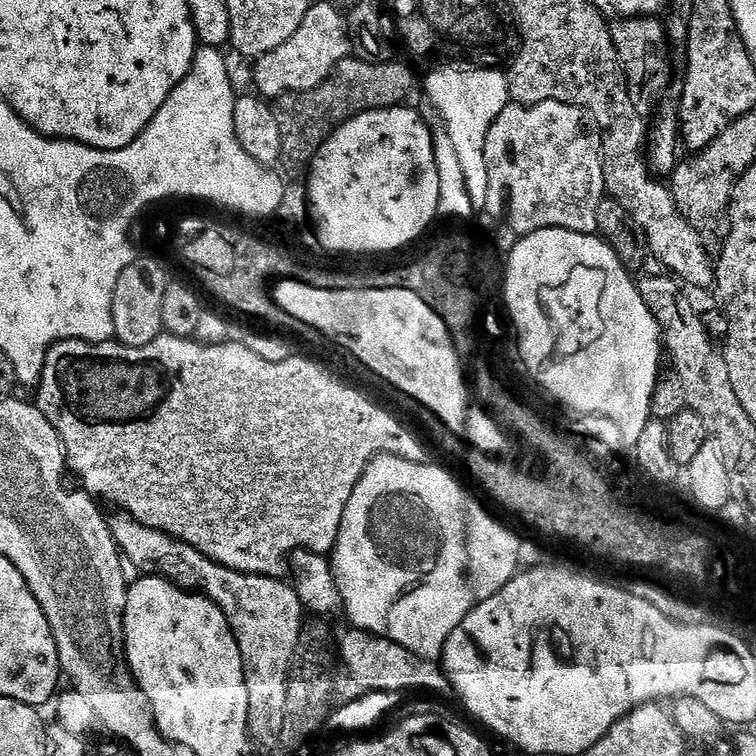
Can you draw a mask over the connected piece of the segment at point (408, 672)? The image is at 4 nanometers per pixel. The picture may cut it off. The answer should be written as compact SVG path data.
M347 629L347 633L338 640L338 656L342 660L355 684L362 688L361 691L375 694L396 694L398 690L432 690L442 694L449 693L450 687L442 668L431 660L418 658L410 653L404 646L383 639L381 636L371 635L360 629Z

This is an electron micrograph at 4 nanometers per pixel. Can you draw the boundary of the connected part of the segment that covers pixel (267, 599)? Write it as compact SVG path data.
M217 564L214 572L214 586L206 588L208 599L213 600L222 610L222 614L232 627L232 633L240 644L240 653L244 659L244 677L246 694L250 698L248 711L248 735L251 743L260 748L275 749L282 731L282 718L285 717L288 671L294 648L298 644L300 628L306 619L306 611L300 604L299 596L291 583L274 576L255 576L249 572L235 572Z

